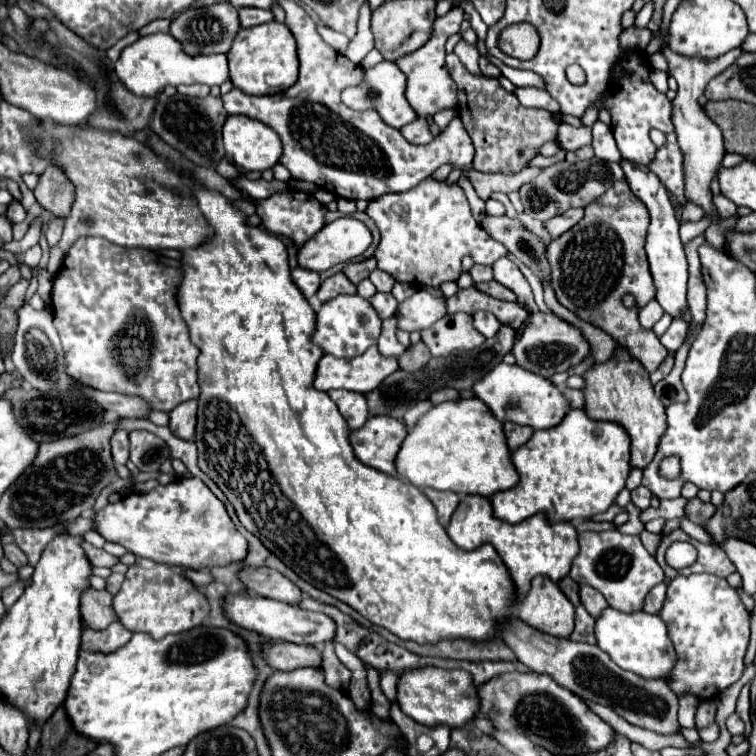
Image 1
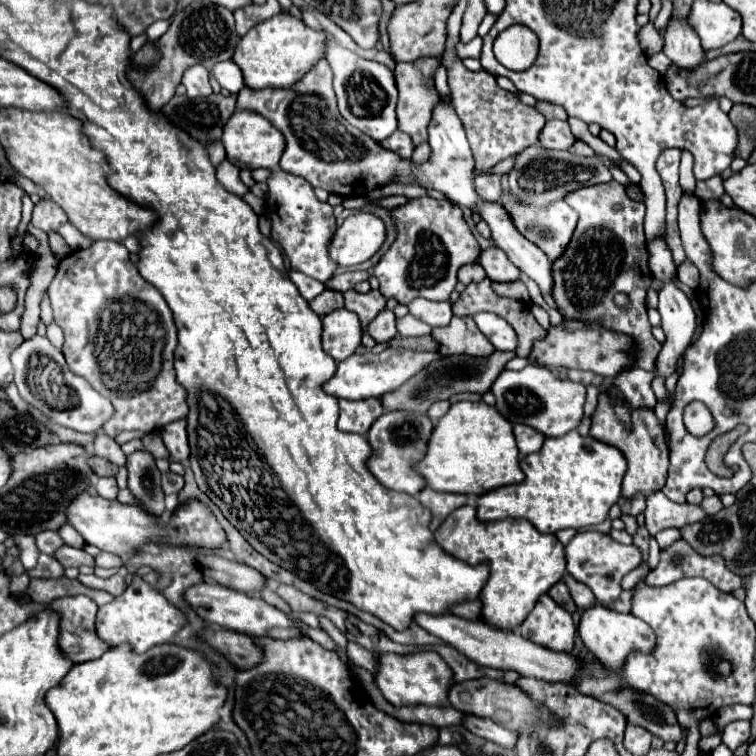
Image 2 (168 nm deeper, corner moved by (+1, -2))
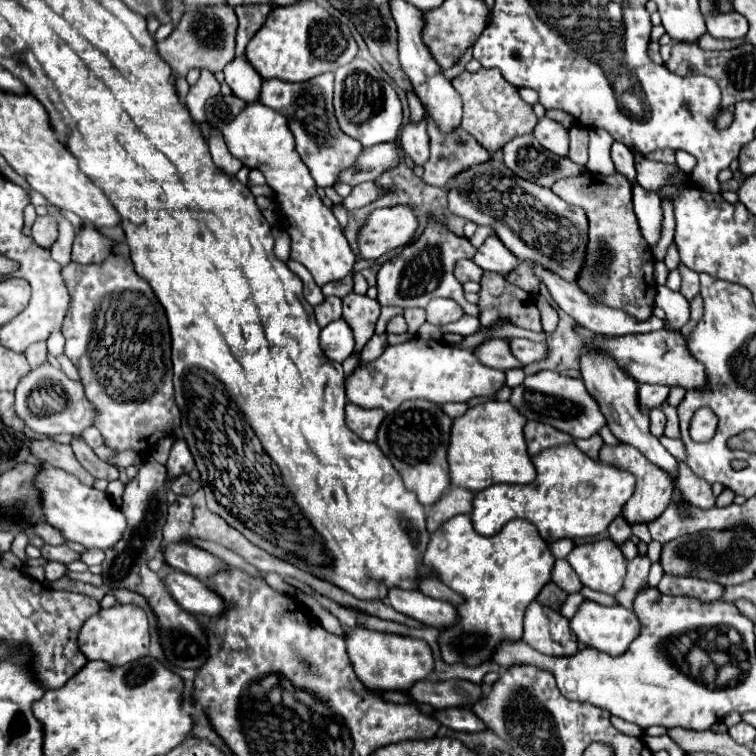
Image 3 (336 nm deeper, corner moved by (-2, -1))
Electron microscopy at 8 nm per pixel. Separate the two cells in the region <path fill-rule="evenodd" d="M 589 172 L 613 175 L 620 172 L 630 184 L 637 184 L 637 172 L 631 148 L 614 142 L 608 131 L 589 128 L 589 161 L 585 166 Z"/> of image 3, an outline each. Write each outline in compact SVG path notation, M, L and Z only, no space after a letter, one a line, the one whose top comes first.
M589 128L589 161L585 166L589 172L603 175L617 173L610 155L613 143L613 137L605 129Z
M615 142L611 146L610 155L617 172L624 175L630 184L637 184L637 172L631 148L622 143Z

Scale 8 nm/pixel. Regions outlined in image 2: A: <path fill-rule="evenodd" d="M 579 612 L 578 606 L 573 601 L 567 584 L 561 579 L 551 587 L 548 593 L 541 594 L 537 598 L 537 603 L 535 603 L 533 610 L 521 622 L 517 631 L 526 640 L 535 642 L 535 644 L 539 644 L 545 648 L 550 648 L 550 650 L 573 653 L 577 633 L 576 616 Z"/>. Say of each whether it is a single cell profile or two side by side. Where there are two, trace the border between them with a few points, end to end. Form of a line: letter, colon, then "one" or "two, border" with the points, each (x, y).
A: two, border (548, 593), (562, 607), (575, 616)

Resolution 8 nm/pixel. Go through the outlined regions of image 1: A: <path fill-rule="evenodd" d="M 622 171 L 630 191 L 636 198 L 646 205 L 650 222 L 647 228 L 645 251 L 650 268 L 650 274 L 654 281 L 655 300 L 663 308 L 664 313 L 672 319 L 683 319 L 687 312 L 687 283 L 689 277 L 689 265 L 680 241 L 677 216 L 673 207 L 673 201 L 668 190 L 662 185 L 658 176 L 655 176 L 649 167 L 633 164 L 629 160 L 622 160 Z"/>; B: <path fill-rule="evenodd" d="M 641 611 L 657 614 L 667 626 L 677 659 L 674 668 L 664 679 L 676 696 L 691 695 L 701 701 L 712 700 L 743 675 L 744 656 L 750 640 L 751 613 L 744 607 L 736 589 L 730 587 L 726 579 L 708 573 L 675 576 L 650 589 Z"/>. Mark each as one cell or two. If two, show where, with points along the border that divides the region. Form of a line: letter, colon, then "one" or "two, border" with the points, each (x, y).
A: one
B: two, border (667, 582), (665, 596), (657, 613)

